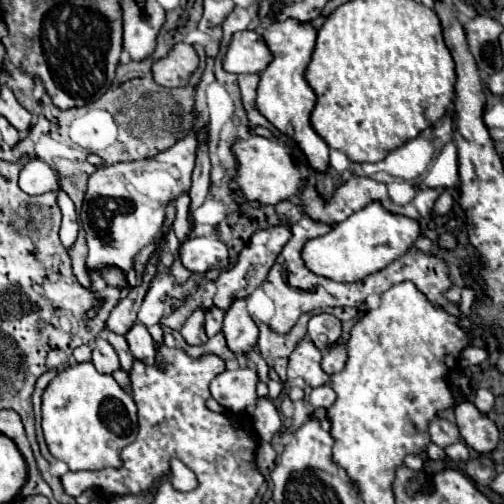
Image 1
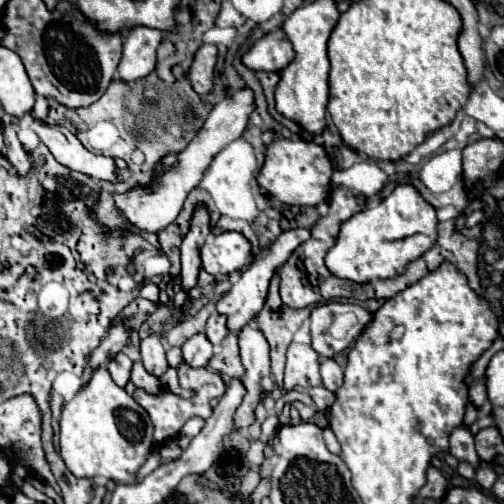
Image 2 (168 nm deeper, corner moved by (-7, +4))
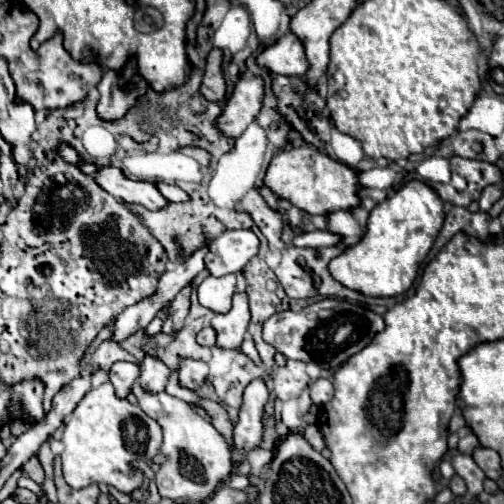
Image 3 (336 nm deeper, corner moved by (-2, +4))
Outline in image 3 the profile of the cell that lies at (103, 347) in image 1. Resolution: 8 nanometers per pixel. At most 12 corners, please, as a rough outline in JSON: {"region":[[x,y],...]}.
{"region":[[116,362],[110,382],[118,398],[130,394],[140,368],[132,362]]}

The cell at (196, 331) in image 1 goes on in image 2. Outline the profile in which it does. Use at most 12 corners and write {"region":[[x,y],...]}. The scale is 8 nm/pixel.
{"region":[[195,334],[181,346],[183,360],[205,368],[213,344],[205,334]]}

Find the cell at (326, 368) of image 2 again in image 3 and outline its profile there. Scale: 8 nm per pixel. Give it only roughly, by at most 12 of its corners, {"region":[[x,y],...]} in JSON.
{"region":[[328,378],[310,384],[310,396],[316,406],[324,406],[334,396]]}

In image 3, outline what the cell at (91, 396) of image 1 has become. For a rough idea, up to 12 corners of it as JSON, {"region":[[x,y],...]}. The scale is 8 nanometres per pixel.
{"region":[[104,382],[68,416],[68,486],[128,494],[162,428]]}

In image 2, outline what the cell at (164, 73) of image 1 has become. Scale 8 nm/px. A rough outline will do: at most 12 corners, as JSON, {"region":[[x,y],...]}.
{"region":[[203,44],[189,70],[197,94],[213,88],[217,46]]}

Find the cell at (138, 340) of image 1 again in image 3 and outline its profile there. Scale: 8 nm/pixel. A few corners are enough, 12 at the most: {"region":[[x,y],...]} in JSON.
{"region":[[150,354],[140,364],[138,384],[162,392],[170,368]]}

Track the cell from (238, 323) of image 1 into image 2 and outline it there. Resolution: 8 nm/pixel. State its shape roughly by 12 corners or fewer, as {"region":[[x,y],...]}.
{"region":[[255,324],[239,332],[247,394],[235,428],[255,422],[261,394],[273,392],[267,340]]}

